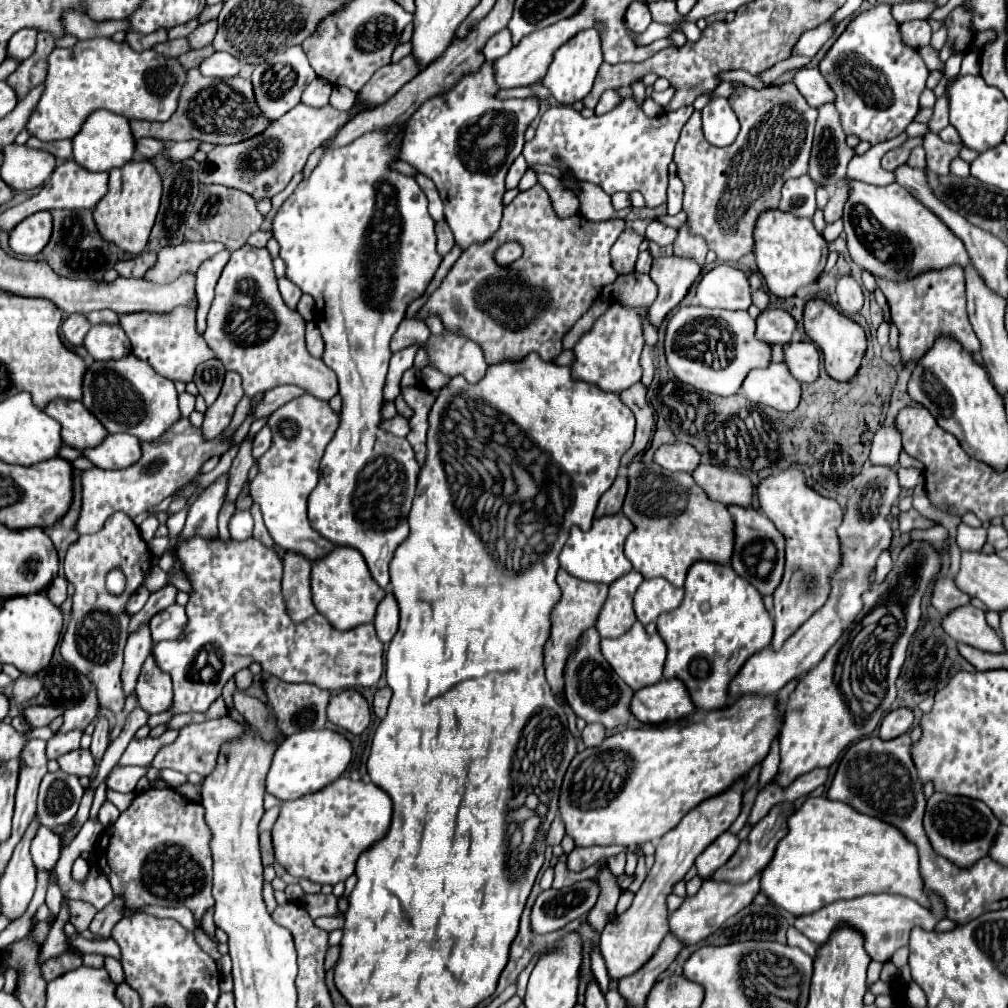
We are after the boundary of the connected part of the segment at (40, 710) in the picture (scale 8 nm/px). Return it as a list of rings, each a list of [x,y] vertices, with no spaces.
[[[31,706],[23,710],[23,718],[27,722],[29,728],[37,728],[37,726],[47,726],[53,718],[61,716],[63,710],[59,708],[49,708],[49,706]]]

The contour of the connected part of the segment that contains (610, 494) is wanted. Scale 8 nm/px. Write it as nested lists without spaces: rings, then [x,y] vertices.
[[[619,474],[617,480],[613,482],[613,486],[601,496],[597,512],[595,512],[595,518],[607,516],[607,514],[617,514],[621,510],[621,506],[623,506],[625,492],[627,492],[627,476]]]

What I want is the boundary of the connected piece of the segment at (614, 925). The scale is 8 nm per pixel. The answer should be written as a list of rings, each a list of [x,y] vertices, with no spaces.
[[[745,776],[739,778],[737,782],[733,782],[733,786],[727,788],[725,792],[703,800],[699,806],[695,806],[691,812],[687,812],[687,816],[683,816],[683,820],[673,830],[669,830],[659,840],[657,852],[655,852],[655,864],[649,870],[643,886],[635,894],[635,900],[633,900],[631,908],[627,912],[619,914],[601,932],[601,954],[603,954],[607,974],[609,974],[611,980],[619,982],[621,978],[635,974],[657,952],[659,944],[663,942],[663,938],[669,932],[669,926],[667,926],[669,910],[667,910],[667,904],[665,904],[667,894],[671,894],[671,888],[673,888],[675,882],[683,880],[687,870],[693,866],[695,858],[719,834],[729,830],[729,826],[735,822],[735,818],[741,812],[743,792],[745,792]]]

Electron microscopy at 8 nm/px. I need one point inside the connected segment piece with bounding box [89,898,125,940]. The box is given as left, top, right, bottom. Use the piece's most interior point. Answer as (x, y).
(101, 926)

